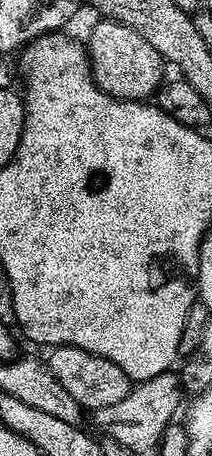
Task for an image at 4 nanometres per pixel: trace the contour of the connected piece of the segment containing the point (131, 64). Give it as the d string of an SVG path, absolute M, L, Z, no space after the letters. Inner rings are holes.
M102 18L97 22L99 24L91 30L90 44L88 43L90 73L94 76L96 86L115 100L145 101L153 97L164 80L162 56L152 50L152 46L148 46L148 42L144 42L136 30L124 26L120 21Z

